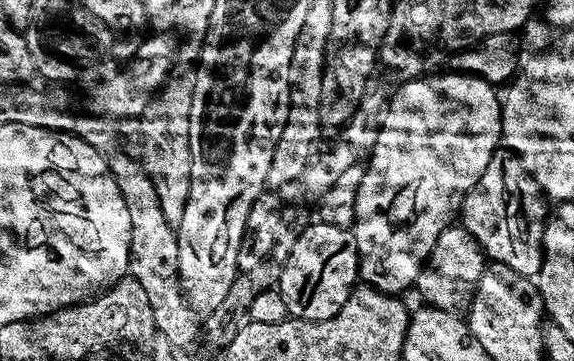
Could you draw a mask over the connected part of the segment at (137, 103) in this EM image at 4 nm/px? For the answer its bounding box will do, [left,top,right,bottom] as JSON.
[85,32,174,120]

